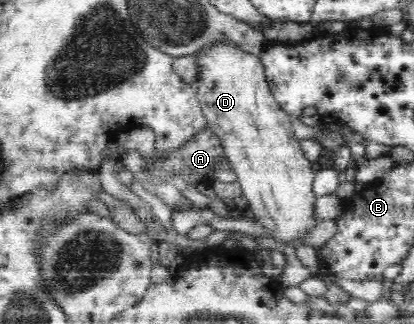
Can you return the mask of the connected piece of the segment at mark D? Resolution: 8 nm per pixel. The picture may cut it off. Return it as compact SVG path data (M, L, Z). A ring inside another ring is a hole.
M216 44L192 55L198 59L200 67L195 96L201 103L208 126L220 138L228 166L236 174L236 180L240 183L242 194L246 196L253 216L268 230L268 236L274 236L276 240L294 246L302 244L302 236L306 236L306 232L310 232L319 223L314 217L317 197L313 191L315 171L312 170L312 163L304 157L299 141L294 139L292 117L281 109L270 92L259 57L240 50L235 44Z

